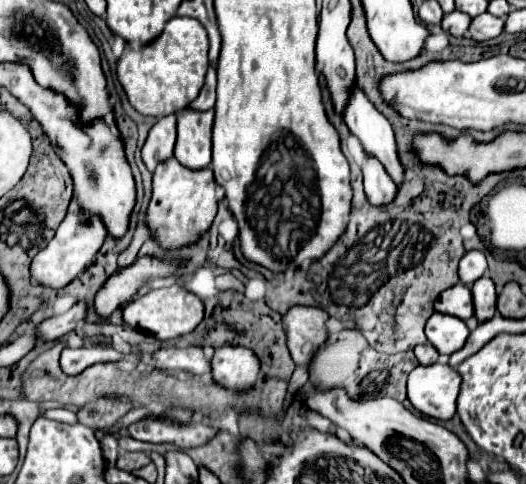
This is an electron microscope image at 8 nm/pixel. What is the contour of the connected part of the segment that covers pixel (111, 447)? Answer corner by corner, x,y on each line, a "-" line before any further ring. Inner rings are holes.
110,434
102,436
100,438
100,448
104,452
104,460
108,466
114,466
116,464
116,456
118,456
118,440

